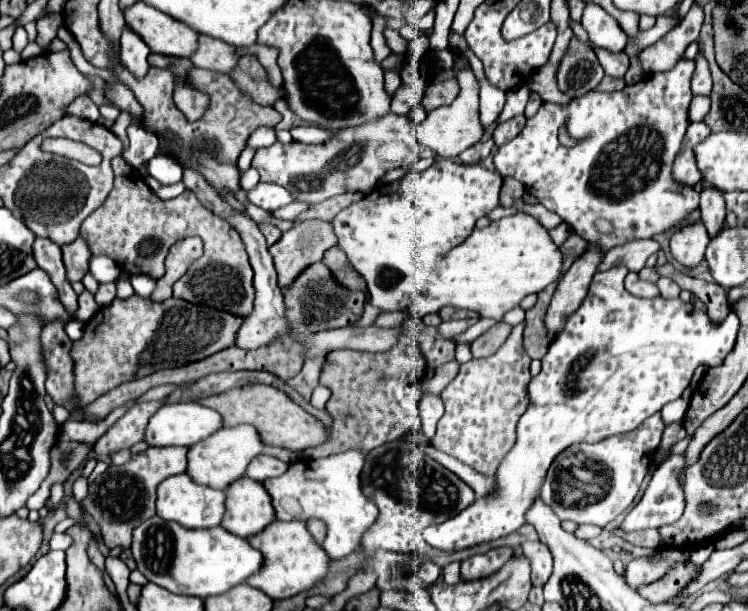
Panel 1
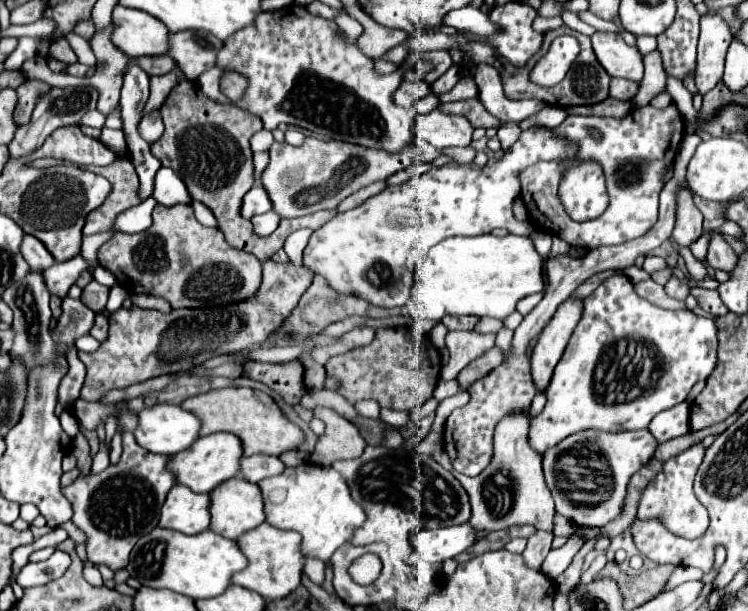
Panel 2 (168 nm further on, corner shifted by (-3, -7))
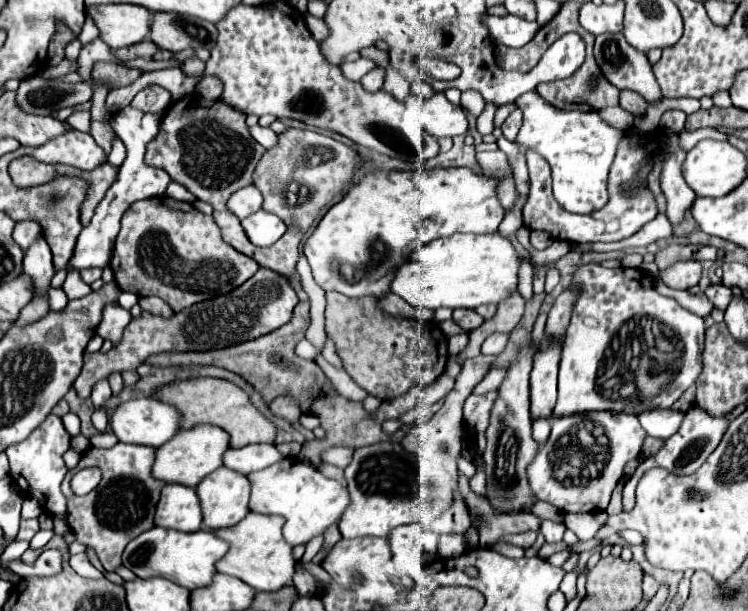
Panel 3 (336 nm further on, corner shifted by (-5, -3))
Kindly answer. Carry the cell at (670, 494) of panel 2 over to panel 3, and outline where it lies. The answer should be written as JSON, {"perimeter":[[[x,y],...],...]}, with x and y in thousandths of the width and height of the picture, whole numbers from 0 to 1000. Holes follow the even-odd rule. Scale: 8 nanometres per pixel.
{"perimeter":[[[922,666],[920,676],[917,676],[917,682],[914,682],[914,692],[912,692],[912,699],[909,699],[909,705],[906,705],[904,712],[898,712],[896,718],[890,718],[888,732],[885,732],[877,745],[861,751],[861,755],[853,761],[853,768],[848,771],[848,777],[837,787],[834,817],[832,817],[834,836],[848,833],[848,820],[850,820],[848,807],[850,807],[853,787],[858,784],[858,777],[861,777],[866,768],[872,768],[872,764],[885,764],[885,768],[893,768],[896,774],[904,774],[904,777],[922,777],[922,774],[933,771],[936,761],[947,751],[947,745],[949,745],[949,741],[957,735],[957,728],[963,725],[963,718],[965,718],[965,712],[968,712],[971,699],[973,699],[973,689],[971,689],[968,682],[949,682],[944,673],[939,673],[939,669],[933,669],[933,666]]]}

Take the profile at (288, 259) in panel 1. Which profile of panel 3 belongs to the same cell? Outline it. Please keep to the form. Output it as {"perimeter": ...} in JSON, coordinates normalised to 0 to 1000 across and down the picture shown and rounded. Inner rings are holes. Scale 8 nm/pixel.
{"perimeter":[[[348,437],[345,447],[316,470],[313,476],[286,486],[281,493],[262,496],[251,506],[233,512],[233,519],[211,519],[206,512],[190,509],[187,519],[176,522],[166,538],[166,548],[158,565],[152,565],[144,578],[112,578],[112,601],[104,614],[99,637],[107,653],[118,653],[123,633],[134,620],[144,620],[150,610],[166,610],[171,604],[184,604],[201,581],[211,581],[219,574],[286,574],[307,565],[318,565],[324,558],[334,558],[350,552],[390,522],[390,509],[398,496],[398,483],[388,466],[388,457],[366,447],[364,440]]]}

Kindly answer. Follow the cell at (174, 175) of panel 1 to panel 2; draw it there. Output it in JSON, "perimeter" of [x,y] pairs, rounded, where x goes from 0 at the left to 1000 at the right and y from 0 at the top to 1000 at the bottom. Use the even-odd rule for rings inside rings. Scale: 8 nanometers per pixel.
{"perimeter":[[[217,273],[209,283],[209,306],[206,306],[206,326],[214,336],[230,339],[230,336],[241,336],[257,332],[257,322],[246,303],[246,296],[241,296],[241,290],[235,290],[235,283],[230,283],[230,277]]]}

